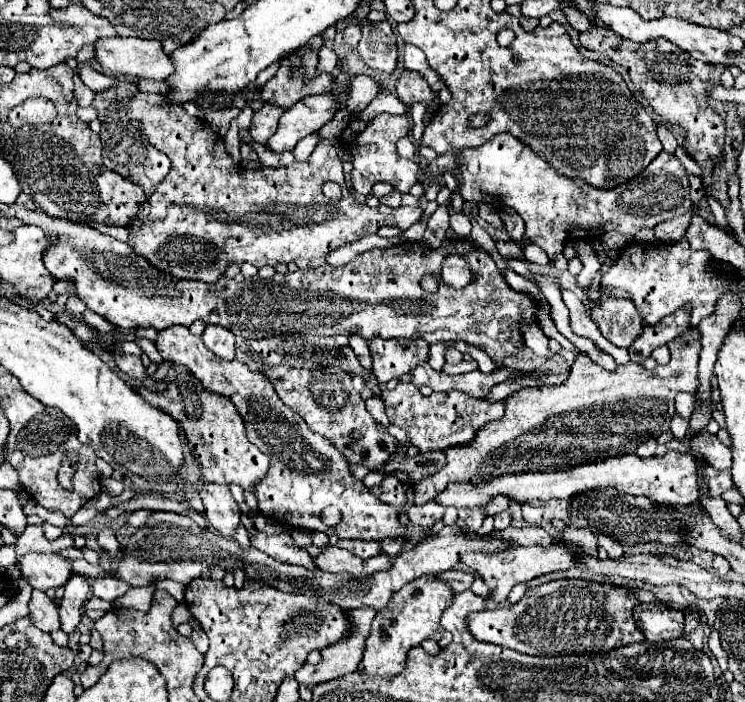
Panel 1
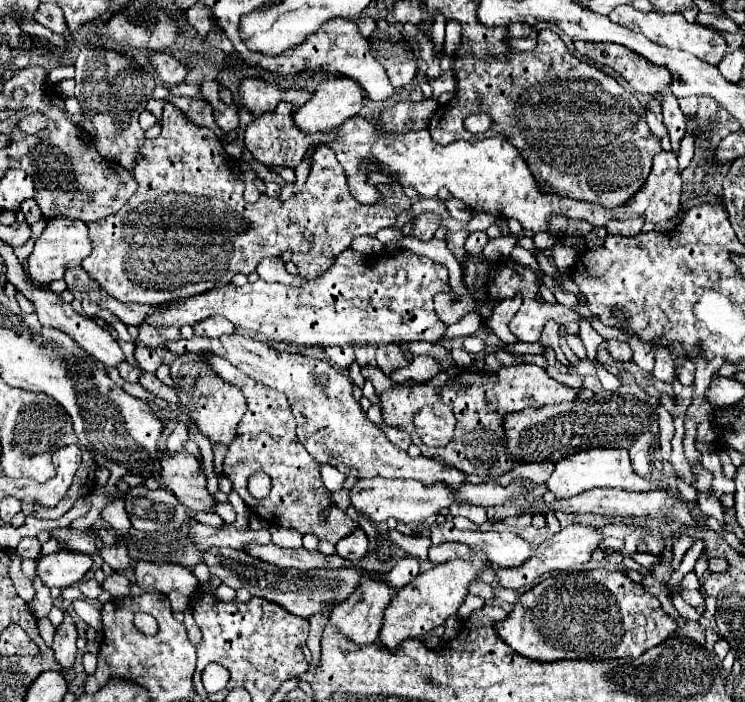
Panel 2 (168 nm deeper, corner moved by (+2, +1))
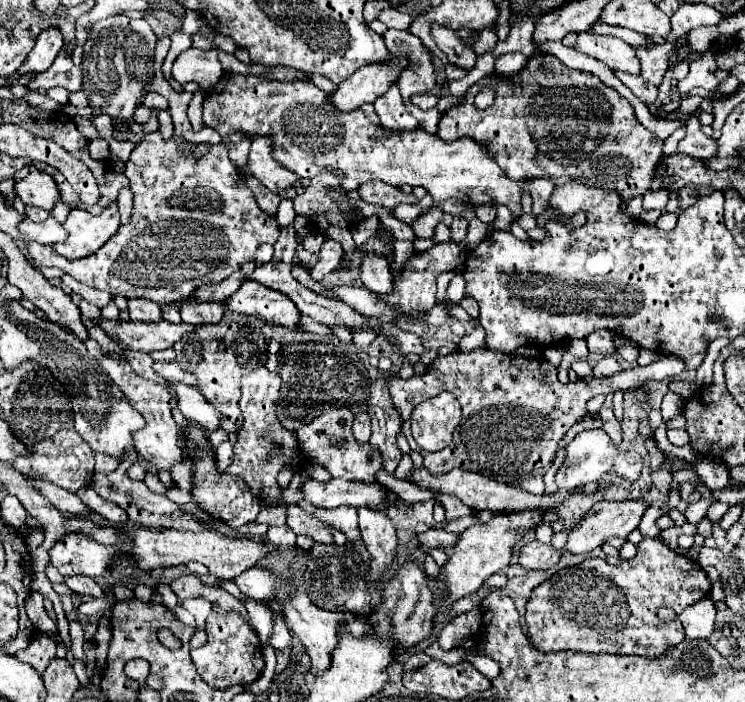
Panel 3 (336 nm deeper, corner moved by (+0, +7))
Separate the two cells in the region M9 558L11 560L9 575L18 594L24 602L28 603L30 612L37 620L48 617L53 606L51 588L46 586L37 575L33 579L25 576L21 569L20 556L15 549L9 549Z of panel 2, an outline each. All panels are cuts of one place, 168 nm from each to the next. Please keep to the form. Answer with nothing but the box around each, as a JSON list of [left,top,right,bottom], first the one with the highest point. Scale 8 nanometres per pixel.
[[9,549,36,605],[29,576,52,620]]

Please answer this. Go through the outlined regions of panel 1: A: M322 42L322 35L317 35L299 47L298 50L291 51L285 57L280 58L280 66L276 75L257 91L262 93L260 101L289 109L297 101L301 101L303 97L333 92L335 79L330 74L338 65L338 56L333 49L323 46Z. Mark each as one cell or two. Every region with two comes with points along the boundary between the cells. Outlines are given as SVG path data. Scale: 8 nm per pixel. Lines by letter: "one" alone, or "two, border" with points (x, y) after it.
A: two, border (322, 45), (317, 50), (317, 68), (330, 73)

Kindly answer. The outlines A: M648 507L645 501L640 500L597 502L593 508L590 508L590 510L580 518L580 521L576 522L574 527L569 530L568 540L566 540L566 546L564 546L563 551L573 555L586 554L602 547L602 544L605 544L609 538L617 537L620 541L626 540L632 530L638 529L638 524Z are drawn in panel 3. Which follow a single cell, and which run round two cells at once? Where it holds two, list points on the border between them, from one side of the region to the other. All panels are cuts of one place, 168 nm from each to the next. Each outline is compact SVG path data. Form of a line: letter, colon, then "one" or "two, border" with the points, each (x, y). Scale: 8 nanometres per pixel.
A: one

